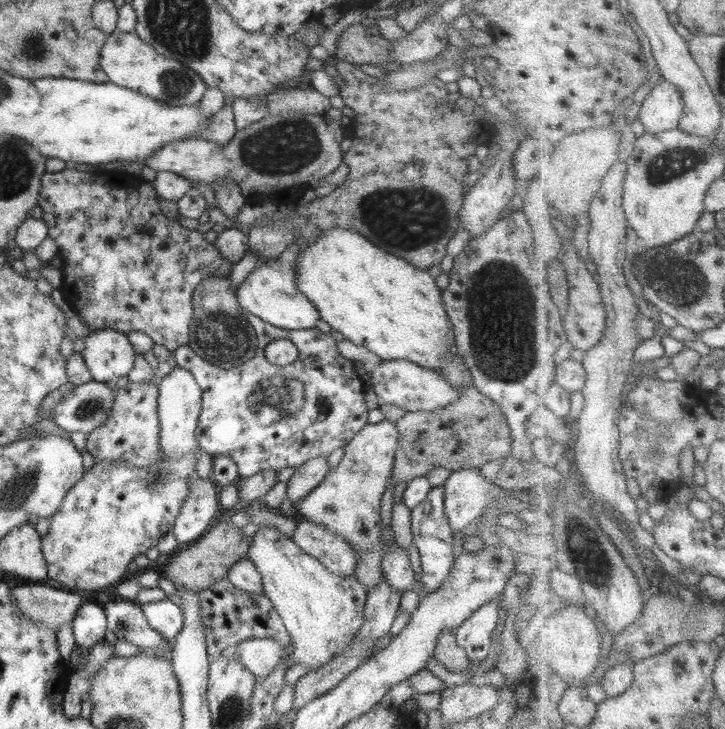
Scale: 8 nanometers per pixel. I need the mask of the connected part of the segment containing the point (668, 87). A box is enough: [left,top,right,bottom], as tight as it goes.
[638,78,685,135]

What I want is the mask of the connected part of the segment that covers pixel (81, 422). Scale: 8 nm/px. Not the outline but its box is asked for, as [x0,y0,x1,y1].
[52,380,113,433]

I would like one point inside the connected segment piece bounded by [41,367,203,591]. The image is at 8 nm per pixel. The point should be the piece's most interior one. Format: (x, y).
(117, 511)

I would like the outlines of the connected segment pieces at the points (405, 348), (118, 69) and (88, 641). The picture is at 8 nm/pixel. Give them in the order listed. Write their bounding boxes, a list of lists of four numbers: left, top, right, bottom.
[[296,228,456,370],[99,30,207,105],[71,600,107,649]]

